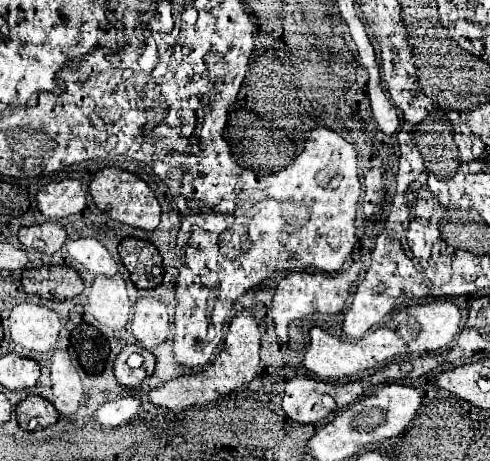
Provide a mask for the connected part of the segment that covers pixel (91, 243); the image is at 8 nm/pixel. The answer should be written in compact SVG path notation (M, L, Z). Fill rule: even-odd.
M79 238L67 246L69 256L85 266L93 274L113 276L117 274L117 264L107 252L107 248L95 238Z

